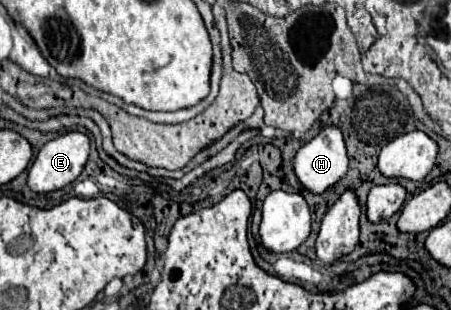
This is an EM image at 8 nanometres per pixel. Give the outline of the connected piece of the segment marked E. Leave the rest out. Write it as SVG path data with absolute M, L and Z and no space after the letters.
M65 132L57 138L53 138L51 142L47 142L39 154L35 156L33 166L29 168L29 176L27 176L27 184L33 192L53 192L53 190L61 190L67 184L71 184L85 168L89 158L89 138L81 132Z

